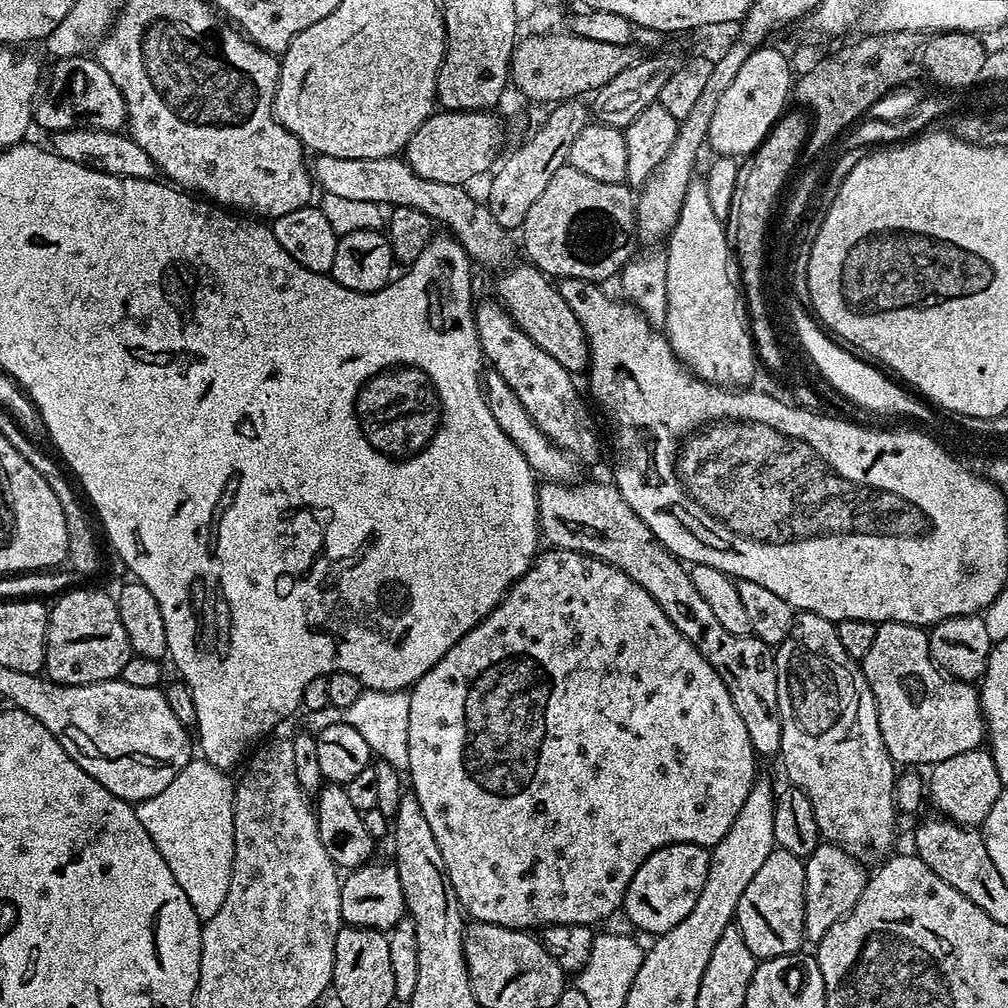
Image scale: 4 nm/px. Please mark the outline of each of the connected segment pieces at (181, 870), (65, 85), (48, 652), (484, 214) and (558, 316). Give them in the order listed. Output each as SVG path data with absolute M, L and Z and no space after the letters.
M193 758L184 769L177 774L174 782L162 790L162 794L154 794L154 798L146 798L135 805L138 822L146 826L146 834L154 838L154 846L158 846L158 854L166 858L166 866L170 866L170 874L174 874L174 882L182 886L186 898L190 898L190 906L194 906L194 914L198 914L201 922L214 918L226 902L226 890L230 890L230 874L234 862L234 794L236 785L233 777L223 768L215 768L210 761Z
M81 54L69 56L55 61L52 68L52 93L41 95L34 105L34 124L38 129L45 128L48 134L70 130L71 128L93 128L94 130L106 130L107 132L121 131L127 125L128 111L122 90L114 86L114 78L102 70L100 63L91 55Z
M76 588L73 592L68 592L65 596L62 594L55 597L56 605L51 605L48 614L48 645L44 651L43 671L46 673L47 679L53 680L56 684L97 684L103 680L115 680L119 677L122 666L126 666L126 662L134 655L130 646L130 638L126 638L126 630L122 626L122 618L118 618L118 606L116 605L116 597L110 591L99 592L96 588Z
M399 155L386 158L330 158L316 156L310 164L312 179L321 193L336 194L351 201L372 202L392 208L422 210L437 225L445 224L447 231L464 247L469 260L477 265L500 270L512 256L512 240L509 229L498 226L494 214L490 214L483 199L475 200L463 184L430 182L414 174L407 160Z
M523 262L517 268L501 271L496 280L495 299L504 305L512 321L519 326L558 366L573 374L583 373L588 366L588 339L578 322L576 310L566 298L562 298L559 287L544 273Z

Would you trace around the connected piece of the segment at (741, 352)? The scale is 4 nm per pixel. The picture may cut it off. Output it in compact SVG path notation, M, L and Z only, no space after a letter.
M696 178L693 179L692 183L688 185L688 189L686 190L686 198L682 202L682 210L678 214L678 218L676 219L676 225L672 227L671 232L668 233L666 237L666 245L668 244L668 253L666 253L666 298L668 299L668 309L666 310L666 322L664 323L663 331L666 333L668 337L668 341L670 342L670 346L674 350L674 354L679 358L681 364L684 365L685 368L696 373L697 376L702 380L708 381L709 384L714 384L717 386L748 386L752 383L752 376L755 373L756 368L758 367L758 357L756 355L755 348L752 347L752 334L749 331L749 317L746 315L746 304L742 299L741 289L738 287L737 281L734 279L732 281L732 276L728 273L728 260L730 264L730 251L728 247L728 236L725 232L725 221L719 220L719 218L714 215L714 210L710 207L710 198L706 195L706 186L704 185L703 179Z

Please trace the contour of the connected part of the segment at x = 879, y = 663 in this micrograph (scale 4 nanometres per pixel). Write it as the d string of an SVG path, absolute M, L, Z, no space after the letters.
M883 621L874 642L862 661L864 677L874 694L882 742L890 758L900 766L931 766L954 754L981 747L986 740L984 713L980 710L979 691L971 683L954 680L940 671L930 658L928 632L923 627L902 622Z

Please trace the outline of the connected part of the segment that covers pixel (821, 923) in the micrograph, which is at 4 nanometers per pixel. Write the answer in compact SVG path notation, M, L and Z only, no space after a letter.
M821 842L804 860L804 938L818 942L858 902L869 873L857 857L836 844Z

